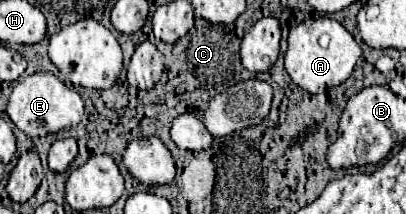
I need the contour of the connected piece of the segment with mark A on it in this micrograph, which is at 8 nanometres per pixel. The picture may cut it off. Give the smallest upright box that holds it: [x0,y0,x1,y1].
[284,18,362,94]

